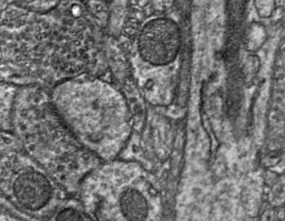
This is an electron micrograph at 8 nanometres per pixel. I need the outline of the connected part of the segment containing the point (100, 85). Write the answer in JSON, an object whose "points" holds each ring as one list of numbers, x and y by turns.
{"points":[[110,73,99,77,76,76,66,79,50,89,50,98,64,124,82,145,94,152,103,162,117,158,133,131,132,114,123,93,113,83]]}

